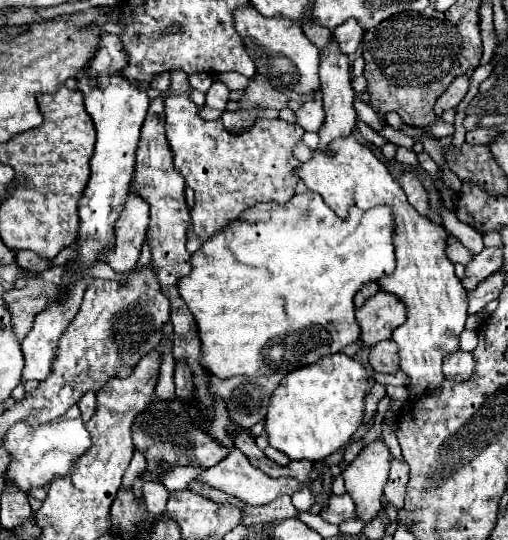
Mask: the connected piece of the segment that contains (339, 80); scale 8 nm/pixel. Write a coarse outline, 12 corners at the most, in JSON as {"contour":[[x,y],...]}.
{"contour":[[337,42],[321,50],[325,122],[319,146],[353,132],[357,114],[349,58]]}

